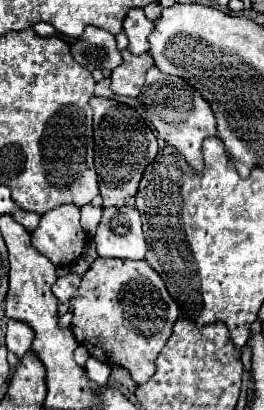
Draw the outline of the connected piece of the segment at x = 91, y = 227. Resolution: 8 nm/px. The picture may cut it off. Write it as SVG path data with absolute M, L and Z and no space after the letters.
M85 205L81 209L81 225L87 231L87 235L93 235L97 225L101 221L101 207L93 207L93 205Z

